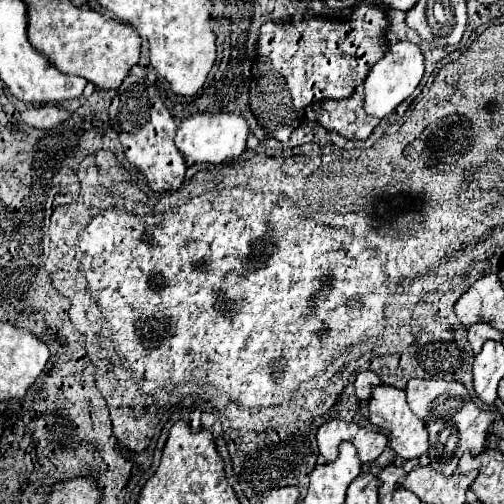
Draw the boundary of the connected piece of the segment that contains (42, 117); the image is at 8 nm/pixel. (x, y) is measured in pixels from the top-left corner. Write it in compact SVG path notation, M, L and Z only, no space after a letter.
M37 105L21 113L21 119L29 127L37 127L37 129L53 129L55 125L63 123L67 117L69 117L69 111L57 105Z

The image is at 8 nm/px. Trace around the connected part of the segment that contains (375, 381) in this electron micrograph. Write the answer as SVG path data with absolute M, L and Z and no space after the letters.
M363 371L357 375L355 379L355 393L359 399L369 399L371 397L371 389L381 385L379 377L373 371Z

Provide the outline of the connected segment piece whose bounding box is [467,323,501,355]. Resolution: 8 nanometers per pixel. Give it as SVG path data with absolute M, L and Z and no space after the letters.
M477 323L477 325L471 325L471 327L469 327L467 341L469 341L469 345L471 345L471 349L473 349L475 355L481 351L483 343L489 341L489 339L501 341L501 333L499 333L497 329L493 329L491 325L485 325L485 323Z

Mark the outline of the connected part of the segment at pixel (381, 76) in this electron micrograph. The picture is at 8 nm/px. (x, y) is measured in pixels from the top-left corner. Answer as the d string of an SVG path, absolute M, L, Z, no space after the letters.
M397 41L395 45L389 45L385 55L371 67L371 71L363 83L365 111L375 117L387 117L401 101L405 101L415 91L423 73L425 73L425 65L423 65L423 53L421 53L419 45L415 45L411 41Z

